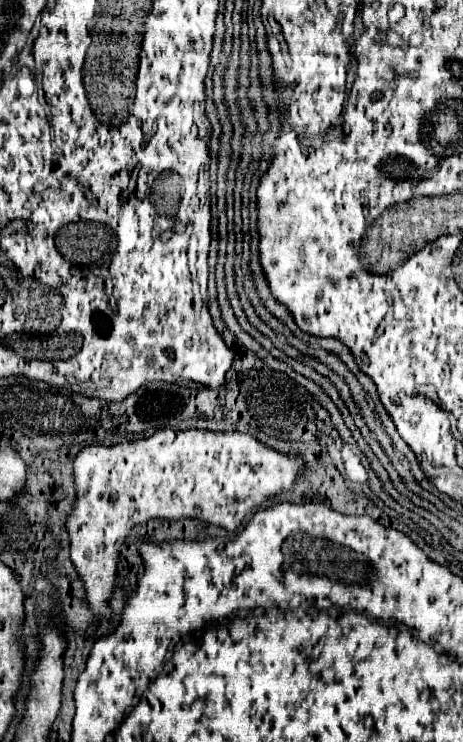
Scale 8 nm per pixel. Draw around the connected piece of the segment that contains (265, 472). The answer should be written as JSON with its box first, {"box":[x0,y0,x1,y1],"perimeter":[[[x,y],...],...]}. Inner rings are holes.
{"box":[68,428,302,616],"perimeter":[[[160,428],[150,438],[128,440],[116,446],[90,446],[84,448],[74,460],[76,506],[68,518],[70,532],[70,558],[76,564],[78,576],[88,592],[88,604],[96,616],[112,616],[108,606],[116,582],[116,554],[136,524],[148,518],[184,518],[198,516],[202,522],[212,522],[228,530],[236,530],[248,510],[268,502],[280,490],[294,486],[302,470],[298,456],[278,454],[276,450],[260,444],[254,436],[242,432],[210,432],[210,430],[174,430]]]}

